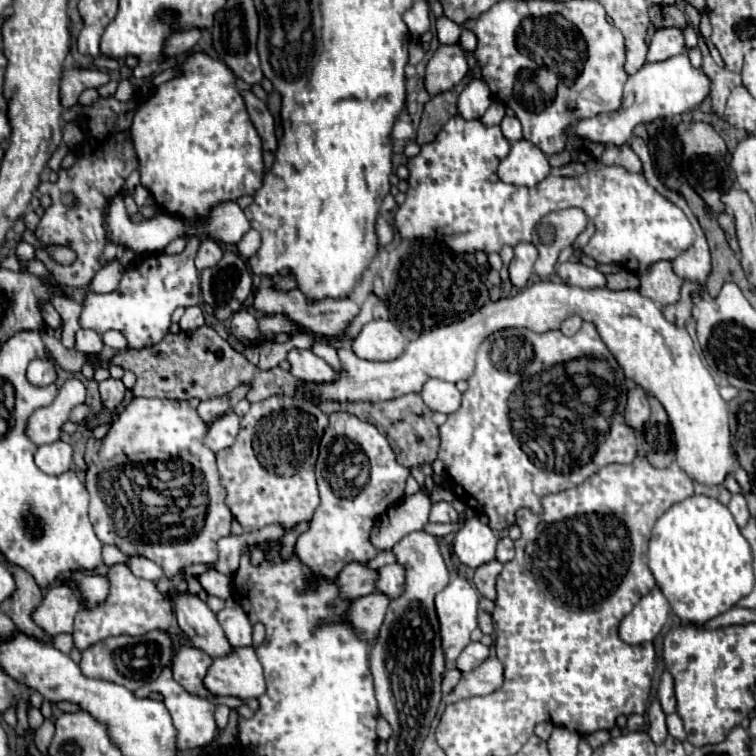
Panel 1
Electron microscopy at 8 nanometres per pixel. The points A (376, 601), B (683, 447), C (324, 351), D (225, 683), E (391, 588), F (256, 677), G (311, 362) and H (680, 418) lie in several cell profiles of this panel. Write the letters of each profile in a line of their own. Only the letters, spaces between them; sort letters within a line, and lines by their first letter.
A
B H
C
D F
E
G

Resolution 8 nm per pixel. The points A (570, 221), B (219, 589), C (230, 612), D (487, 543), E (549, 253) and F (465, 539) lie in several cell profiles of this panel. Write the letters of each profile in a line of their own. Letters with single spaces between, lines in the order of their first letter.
A E
B
C
D F

